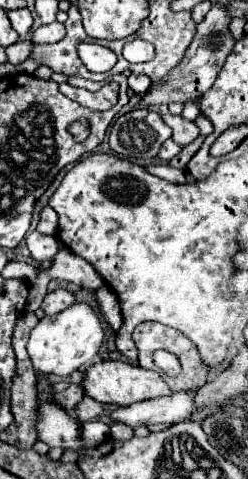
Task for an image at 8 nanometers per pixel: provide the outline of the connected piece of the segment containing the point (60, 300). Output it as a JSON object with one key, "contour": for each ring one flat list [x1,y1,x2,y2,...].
{"contour":[[57,288,45,296,41,308,45,310,45,314,57,314,57,312,65,310,65,306,71,306,73,302,75,302,75,294,71,290]]}

